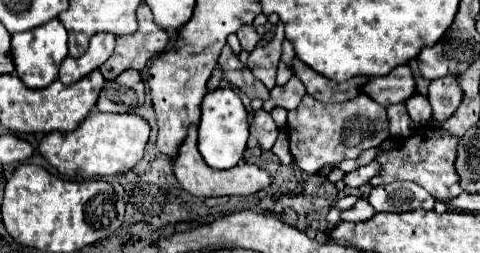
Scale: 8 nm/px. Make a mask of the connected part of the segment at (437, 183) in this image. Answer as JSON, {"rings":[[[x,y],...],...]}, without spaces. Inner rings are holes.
{"rings":[[[422,126],[416,134],[400,140],[396,148],[388,152],[378,152],[374,160],[380,164],[380,172],[370,180],[370,184],[380,186],[394,180],[412,180],[420,184],[424,190],[428,190],[436,200],[450,202],[452,198],[462,194],[460,176],[454,166],[458,144],[460,144],[460,138],[454,134],[448,134],[446,130],[438,126]]]}

